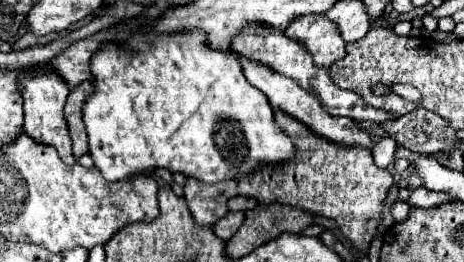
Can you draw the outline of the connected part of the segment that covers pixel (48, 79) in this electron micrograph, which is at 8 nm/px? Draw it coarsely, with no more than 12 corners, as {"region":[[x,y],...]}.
{"region":[[21,73],[23,131],[51,145],[67,165],[71,137],[63,117],[69,87],[57,73]]}

